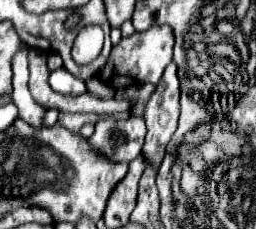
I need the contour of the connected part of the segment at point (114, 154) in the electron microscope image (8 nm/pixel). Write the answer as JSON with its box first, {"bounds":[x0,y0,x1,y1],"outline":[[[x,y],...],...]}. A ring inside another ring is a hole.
{"bounds":[90,116,146,162],"outline":[[[130,116],[126,120],[98,120],[90,144],[96,146],[106,158],[116,162],[132,162],[142,154],[146,136],[146,124],[142,116]]]}

